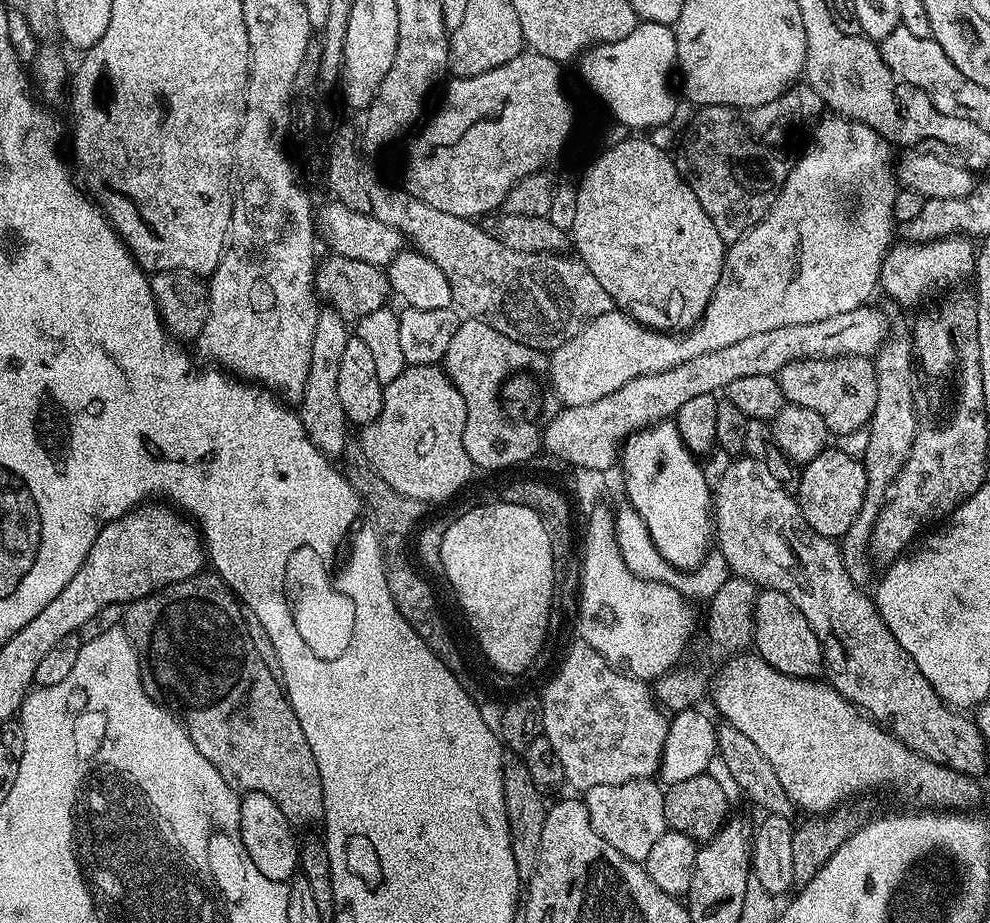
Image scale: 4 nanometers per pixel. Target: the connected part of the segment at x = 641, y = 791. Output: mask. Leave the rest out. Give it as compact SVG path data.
M649 778L610 786L594 786L583 793L582 799L597 834L610 842L618 854L643 862L646 854L650 854L654 842L658 842L658 838L662 838L668 828L668 819L664 813L664 793L665 789L655 779Z

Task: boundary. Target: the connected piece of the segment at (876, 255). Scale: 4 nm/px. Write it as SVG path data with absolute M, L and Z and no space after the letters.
M831 119L819 121L808 153L804 157L801 155L795 161L796 165L793 163L789 167L786 182L780 187L780 193L767 216L746 235L727 245L718 286L694 327L683 334L657 332L638 323L627 312L613 310L594 318L594 322L574 334L574 338L562 342L562 346L552 351L548 378L557 401L563 407L598 402L598 398L614 394L614 390L626 386L626 382L634 378L664 372L702 354L720 350L722 346L731 346L742 338L750 338L750 334L762 334L766 330L795 324L822 322L826 318L834 318L834 314L846 314L855 308L865 307L871 301L868 299L872 291L877 291L884 256L894 240L892 211L898 181L894 156L892 160L893 149L870 126L856 120Z

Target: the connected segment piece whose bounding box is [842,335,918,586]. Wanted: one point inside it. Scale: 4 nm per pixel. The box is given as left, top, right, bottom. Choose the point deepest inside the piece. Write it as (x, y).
(892, 428)

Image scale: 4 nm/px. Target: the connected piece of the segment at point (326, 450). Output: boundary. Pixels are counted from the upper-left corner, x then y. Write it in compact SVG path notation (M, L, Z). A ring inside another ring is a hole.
M321 311L318 326L314 326L314 347L310 353L310 378L306 378L304 397L298 405L298 415L310 442L329 458L343 457L344 448L350 442L350 425L338 399L338 370L346 342L350 335L349 325L337 312Z

